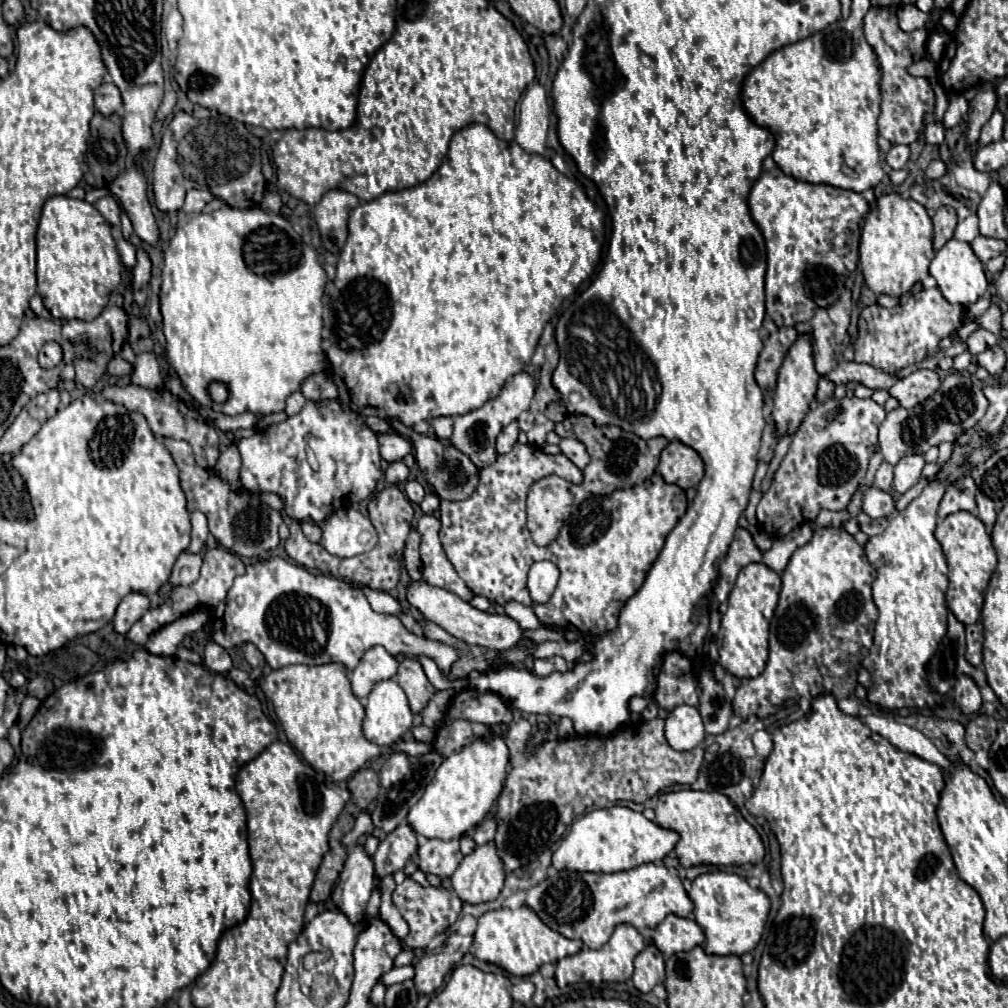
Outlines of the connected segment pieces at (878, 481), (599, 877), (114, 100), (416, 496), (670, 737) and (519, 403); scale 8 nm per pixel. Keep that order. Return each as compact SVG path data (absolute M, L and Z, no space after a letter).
M883 461L877 469L877 473L875 473L875 483L873 485L881 491L889 491L891 485L893 485L893 465Z
M645 863L629 871L619 873L579 873L579 871L559 871L535 887L527 891L525 905L537 913L537 917L551 927L553 931L561 933L567 939L581 939L591 949L599 949L605 945L619 923L629 923L635 929L657 927L669 913L677 913L679 917L687 917L693 911L693 901L687 897L687 891L677 875L677 869L669 869L663 863Z
M103 83L97 91L95 91L95 107L99 113L103 113L105 117L117 113L121 109L123 101L121 101L121 93L113 83Z
M407 481L407 483L405 483L405 495L407 495L413 503L419 503L419 501L423 499L423 495L425 495L425 489L423 489L421 483L417 483L417 481Z
M691 705L675 707L665 721L665 737L677 751L689 751L703 743L705 729L701 715Z
M521 371L513 377L507 379L505 387L501 389L499 397L487 401L483 407L475 409L475 411L469 411L465 415L455 415L453 417L453 435L449 439L449 443L459 449L461 453L465 453L479 469L495 463L497 459L497 449L495 449L495 439L499 437L499 433L519 417L519 413L527 411L531 401L533 401L533 393L535 393L535 379Z

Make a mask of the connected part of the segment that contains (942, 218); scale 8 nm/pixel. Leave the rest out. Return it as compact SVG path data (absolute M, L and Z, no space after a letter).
M939 207L937 213L933 215L933 225L935 225L935 239L933 239L933 249L939 251L951 237L957 225L957 213L953 207Z

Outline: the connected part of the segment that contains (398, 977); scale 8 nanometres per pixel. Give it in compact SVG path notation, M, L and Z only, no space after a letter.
M411 965L393 967L391 971L387 971L387 973L383 973L383 975L379 977L379 983L383 983L383 985L395 985L395 983L401 983L401 981L411 979L413 975L415 975L415 971L413 971Z

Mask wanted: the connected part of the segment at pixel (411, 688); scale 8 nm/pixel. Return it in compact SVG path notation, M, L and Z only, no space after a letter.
M403 659L399 663L397 683L409 697L409 705L413 713L421 713L423 707L429 703L429 699L435 693L435 687L429 683L427 675L423 673L423 667L417 659Z

